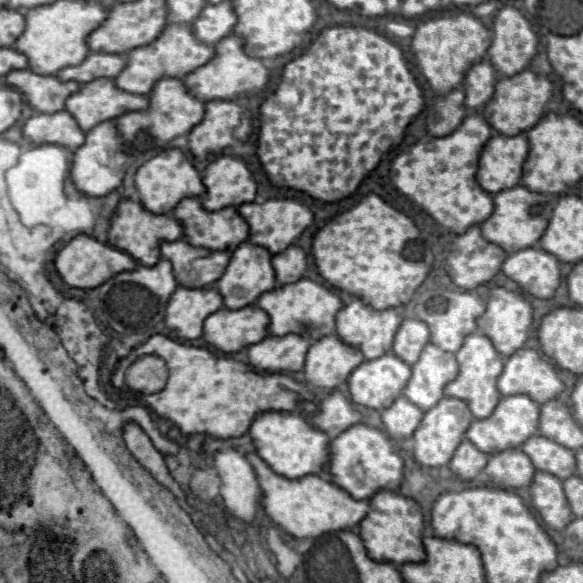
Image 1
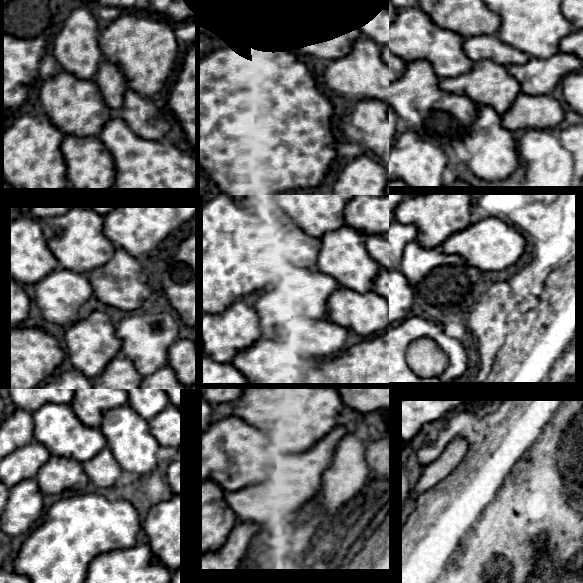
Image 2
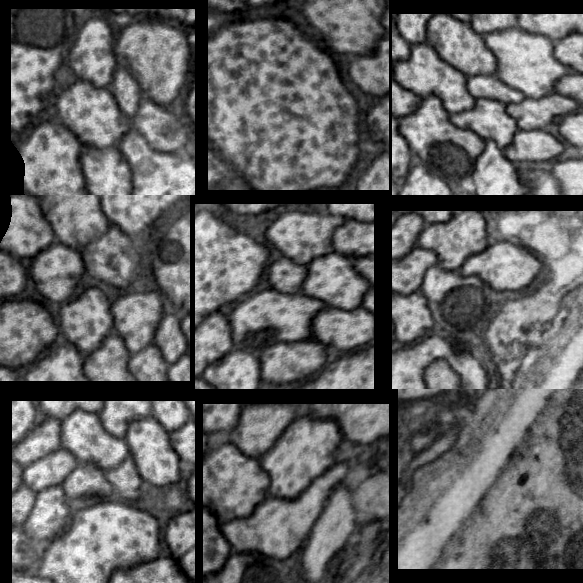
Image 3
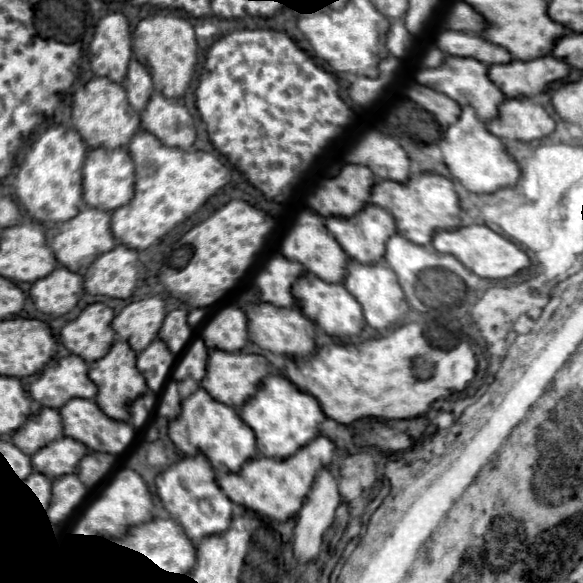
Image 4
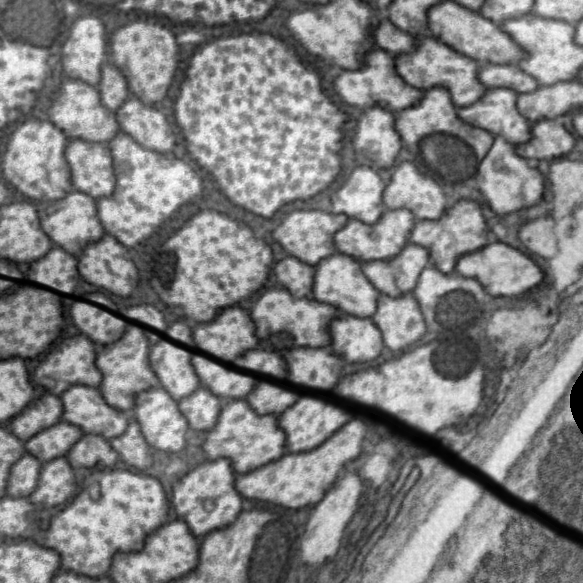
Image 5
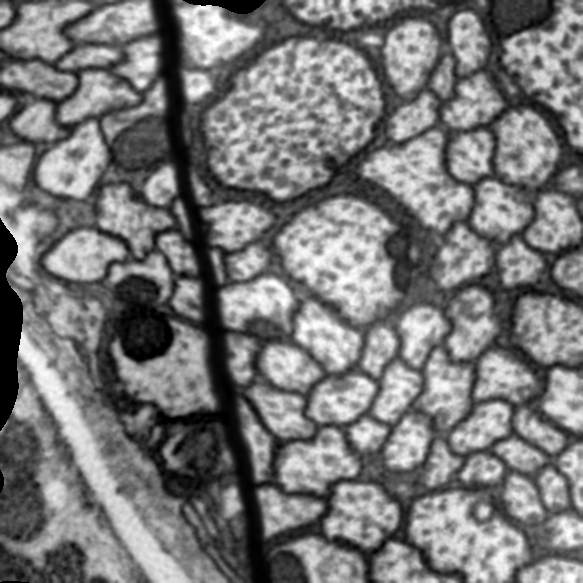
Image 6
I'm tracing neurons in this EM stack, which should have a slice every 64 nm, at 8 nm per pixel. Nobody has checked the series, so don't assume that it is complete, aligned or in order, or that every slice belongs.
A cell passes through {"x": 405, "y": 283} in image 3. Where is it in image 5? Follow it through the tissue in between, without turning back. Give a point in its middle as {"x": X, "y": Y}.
{"x": 397, "y": 277}

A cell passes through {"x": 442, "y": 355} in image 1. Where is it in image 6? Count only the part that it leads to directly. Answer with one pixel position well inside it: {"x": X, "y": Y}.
{"x": 399, "y": 388}

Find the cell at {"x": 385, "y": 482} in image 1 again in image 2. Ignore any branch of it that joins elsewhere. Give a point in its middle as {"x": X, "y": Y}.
{"x": 237, "y": 456}

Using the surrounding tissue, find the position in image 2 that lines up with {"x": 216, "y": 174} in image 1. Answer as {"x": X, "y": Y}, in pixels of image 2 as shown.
{"x": 371, "y": 174}

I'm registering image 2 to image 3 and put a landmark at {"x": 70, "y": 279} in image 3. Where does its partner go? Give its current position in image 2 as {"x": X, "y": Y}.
{"x": 77, "y": 303}

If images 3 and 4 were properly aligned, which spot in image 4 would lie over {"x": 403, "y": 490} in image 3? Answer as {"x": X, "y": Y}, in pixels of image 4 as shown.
{"x": 380, "y": 495}

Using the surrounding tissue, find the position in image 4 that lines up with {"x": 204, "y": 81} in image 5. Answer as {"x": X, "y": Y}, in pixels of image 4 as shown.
{"x": 225, "y": 73}

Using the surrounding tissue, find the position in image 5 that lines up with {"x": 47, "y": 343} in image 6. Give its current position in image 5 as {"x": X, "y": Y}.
{"x": 554, "y": 356}

